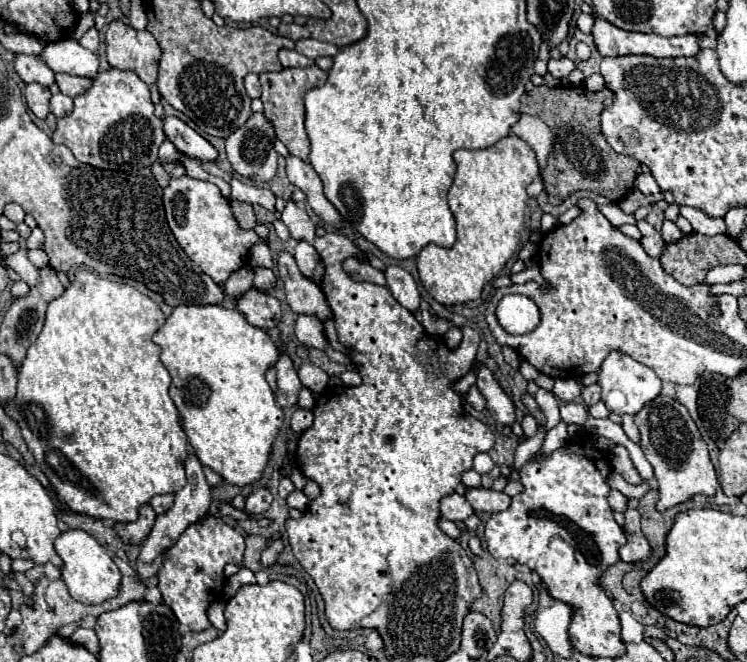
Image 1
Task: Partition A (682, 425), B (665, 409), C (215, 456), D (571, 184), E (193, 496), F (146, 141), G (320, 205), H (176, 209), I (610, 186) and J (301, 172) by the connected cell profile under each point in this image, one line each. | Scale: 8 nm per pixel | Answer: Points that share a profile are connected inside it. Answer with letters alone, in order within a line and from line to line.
A B
C
D I
E
F
G J
H

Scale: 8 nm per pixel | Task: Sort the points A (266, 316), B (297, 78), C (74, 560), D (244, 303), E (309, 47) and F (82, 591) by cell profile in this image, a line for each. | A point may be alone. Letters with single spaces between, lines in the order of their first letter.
A D
B
C F
E

